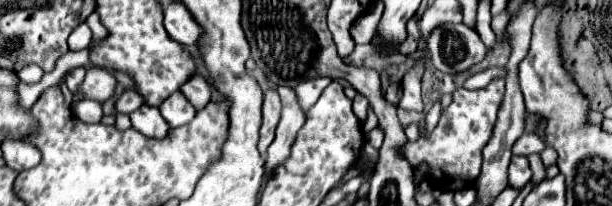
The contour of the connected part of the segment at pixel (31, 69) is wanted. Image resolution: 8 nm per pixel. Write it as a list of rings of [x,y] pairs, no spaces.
[[[26,64],[22,70],[18,70],[18,78],[24,80],[24,82],[38,82],[42,78],[42,70],[36,66],[36,64]]]

